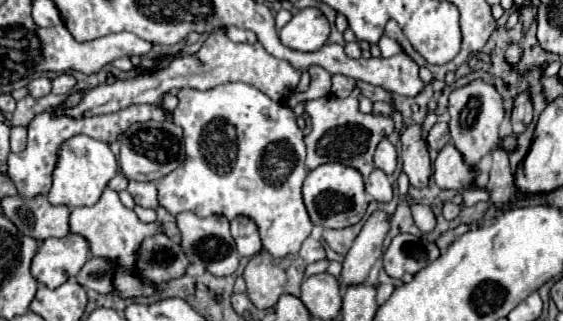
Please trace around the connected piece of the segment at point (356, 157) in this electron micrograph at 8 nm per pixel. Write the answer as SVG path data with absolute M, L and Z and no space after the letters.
M359 88L343 100L329 94L319 100L309 100L305 104L305 112L313 124L311 134L305 136L307 170L313 170L327 162L339 162L359 170L363 178L369 176L369 172L373 170L373 152L377 144L394 131L394 122L390 116L357 112L357 104L359 104L357 96L359 96Z

